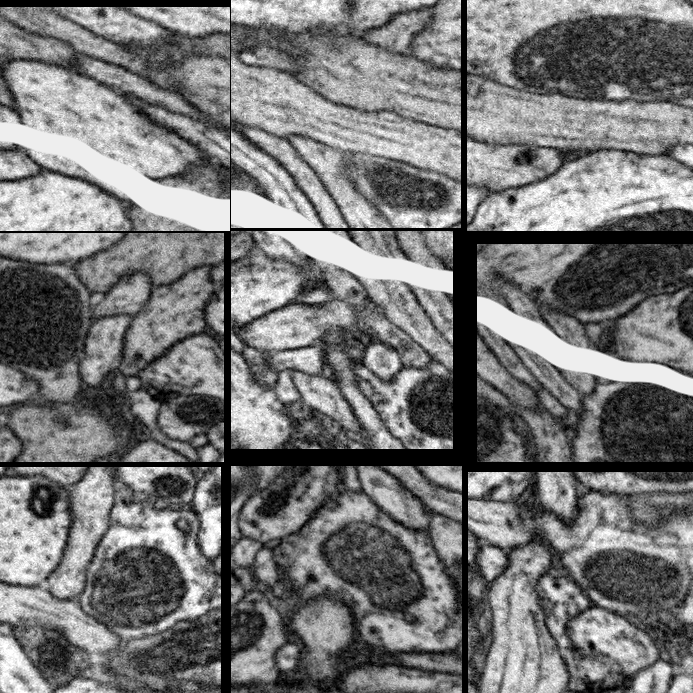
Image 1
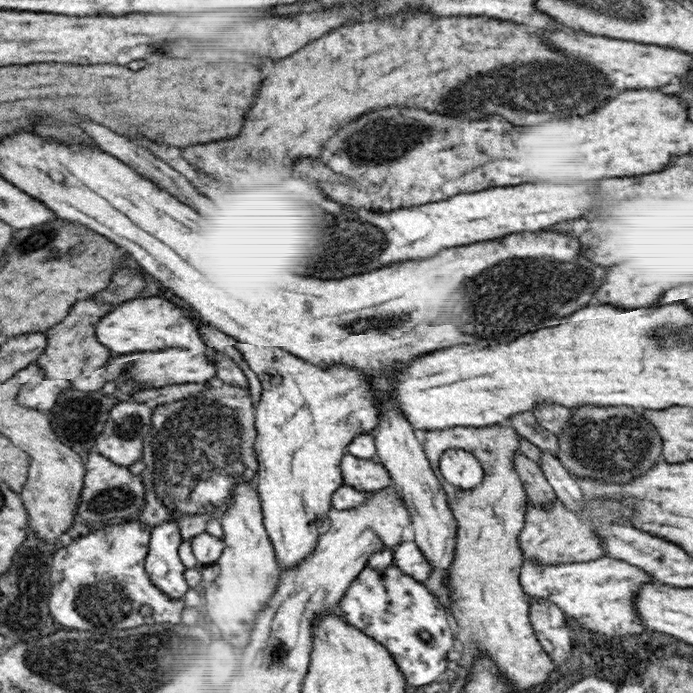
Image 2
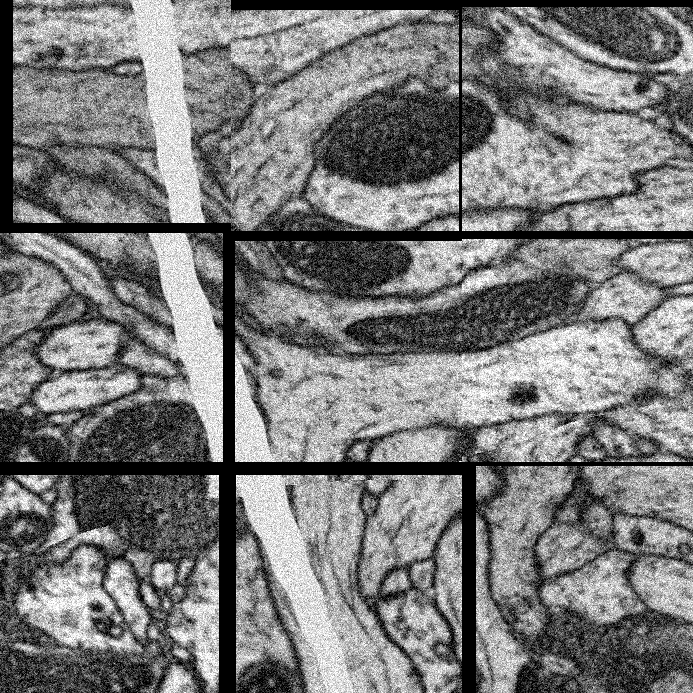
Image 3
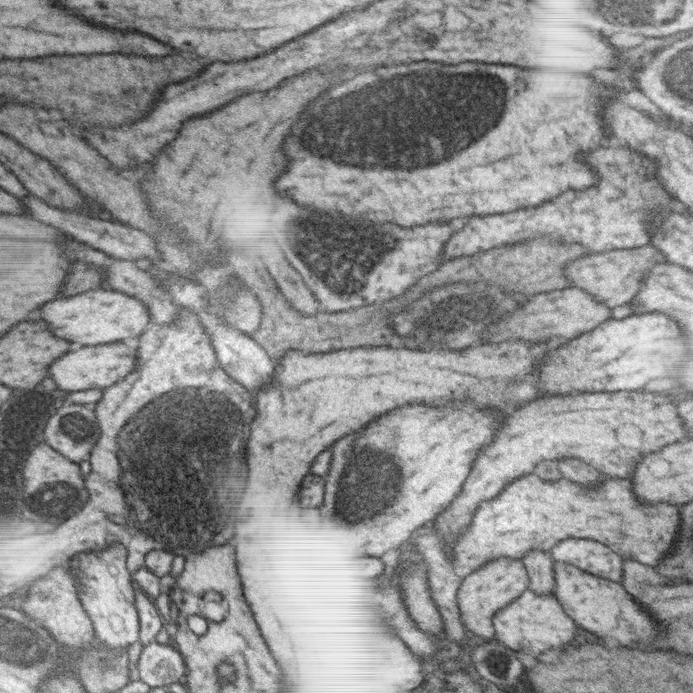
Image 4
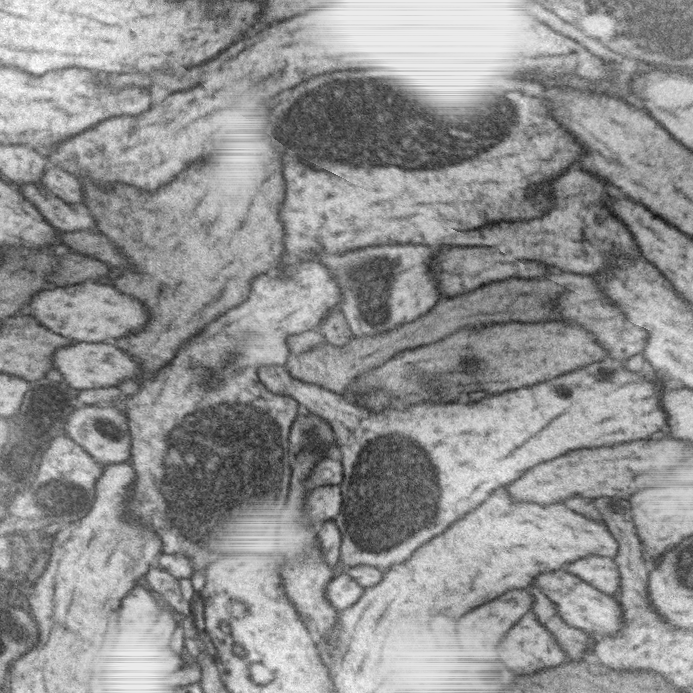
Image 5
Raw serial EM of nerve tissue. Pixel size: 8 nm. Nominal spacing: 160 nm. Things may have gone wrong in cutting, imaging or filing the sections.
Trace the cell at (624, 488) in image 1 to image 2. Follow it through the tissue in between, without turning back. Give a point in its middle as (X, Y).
(610, 444)

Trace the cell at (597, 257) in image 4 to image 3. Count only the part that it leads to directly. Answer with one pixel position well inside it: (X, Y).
(670, 263)

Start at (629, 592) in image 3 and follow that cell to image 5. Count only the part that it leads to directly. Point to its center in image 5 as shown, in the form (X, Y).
(526, 648)

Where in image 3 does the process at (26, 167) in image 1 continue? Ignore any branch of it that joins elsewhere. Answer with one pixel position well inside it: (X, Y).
(82, 272)

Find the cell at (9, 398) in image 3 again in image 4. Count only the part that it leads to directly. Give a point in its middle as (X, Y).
(22, 358)

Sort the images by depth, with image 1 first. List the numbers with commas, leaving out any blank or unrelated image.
1, 2, 3, 4, 5

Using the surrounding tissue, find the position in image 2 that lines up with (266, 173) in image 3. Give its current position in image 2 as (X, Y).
(249, 167)

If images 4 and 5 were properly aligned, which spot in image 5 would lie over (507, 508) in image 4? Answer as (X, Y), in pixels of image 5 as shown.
(523, 532)

